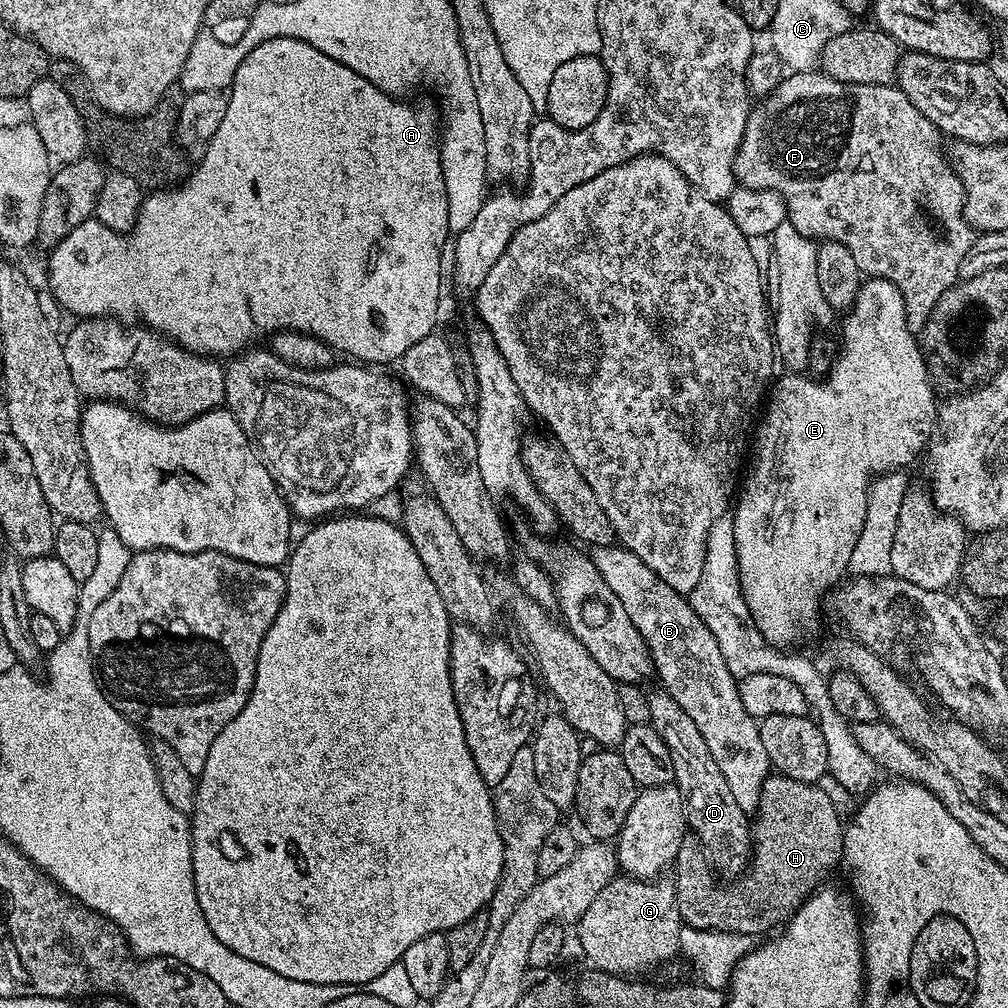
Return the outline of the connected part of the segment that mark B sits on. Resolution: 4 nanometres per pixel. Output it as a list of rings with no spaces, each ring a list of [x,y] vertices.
[[[593,547],[590,557],[594,566],[598,568],[598,574],[606,578],[606,586],[610,586],[614,594],[618,594],[626,614],[630,614],[630,622],[634,622],[634,626],[638,628],[638,634],[642,634],[648,653],[652,655],[655,675],[657,677],[660,675],[660,680],[664,683],[661,684],[663,691],[668,692],[670,698],[674,698],[674,702],[678,702],[678,706],[682,706],[682,710],[690,714],[694,726],[698,726],[710,749],[710,754],[714,756],[714,762],[718,762],[718,768],[722,770],[726,783],[738,801],[738,806],[742,806],[742,810],[746,813],[755,813],[760,806],[762,786],[770,774],[770,765],[766,758],[766,750],[762,746],[758,720],[743,706],[740,685],[736,677],[730,674],[730,670],[726,670],[726,658],[722,658],[722,650],[718,650],[714,634],[710,634],[706,622],[698,618],[685,593],[675,592],[670,586],[666,586],[666,582],[662,582],[662,578],[658,578],[658,574],[654,574],[654,570],[646,566],[646,562],[642,562],[642,558],[638,558],[627,548]]]

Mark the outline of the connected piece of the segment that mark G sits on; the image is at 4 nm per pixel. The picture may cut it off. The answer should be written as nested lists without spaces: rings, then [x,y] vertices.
[[[620,874],[605,886],[594,902],[590,902],[590,910],[580,916],[578,927],[580,948],[595,971],[606,972],[610,976],[636,978],[639,972],[648,972],[679,953],[682,921],[676,901],[676,882],[672,878],[664,879],[633,880],[630,876]]]

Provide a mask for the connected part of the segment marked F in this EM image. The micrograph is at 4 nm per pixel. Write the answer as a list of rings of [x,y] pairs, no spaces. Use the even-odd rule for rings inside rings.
[[[811,70],[808,72],[788,74],[781,79],[780,83],[759,101],[760,104],[751,109],[748,113],[746,130],[742,134],[742,142],[736,150],[734,158],[734,174],[737,181],[745,188],[754,190],[774,190],[784,199],[784,205],[788,211],[787,223],[794,226],[794,230],[801,232],[803,236],[810,236],[817,242],[825,240],[837,240],[854,254],[854,262],[858,262],[861,273],[865,277],[877,280],[888,280],[904,296],[904,305],[908,315],[908,327],[913,330],[923,328],[926,318],[934,310],[938,298],[946,294],[953,284],[960,280],[960,263],[962,258],[969,252],[970,246],[976,240],[977,233],[972,224],[963,216],[965,208],[965,187],[962,180],[956,173],[951,161],[942,156],[943,135],[929,120],[902,94],[902,90],[892,84],[847,84],[838,82],[834,78],[825,76],[823,71]],[[918,196],[935,196],[936,199],[950,203],[950,228],[944,232],[944,241],[939,244],[936,236],[920,221],[920,204]]]

